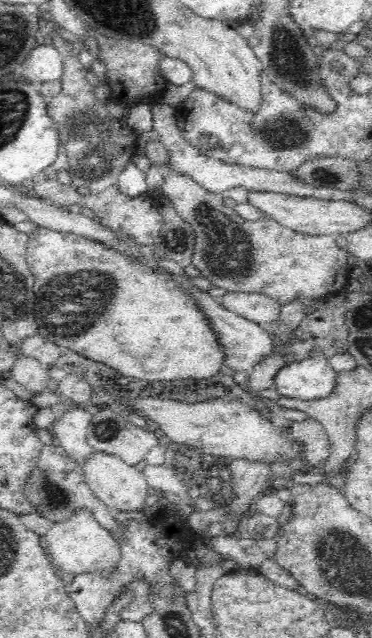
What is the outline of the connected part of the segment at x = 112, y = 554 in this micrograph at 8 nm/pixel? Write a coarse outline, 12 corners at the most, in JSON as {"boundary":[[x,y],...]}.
{"boundary":[[78,507],[42,541],[61,575],[109,574],[113,532]]}

